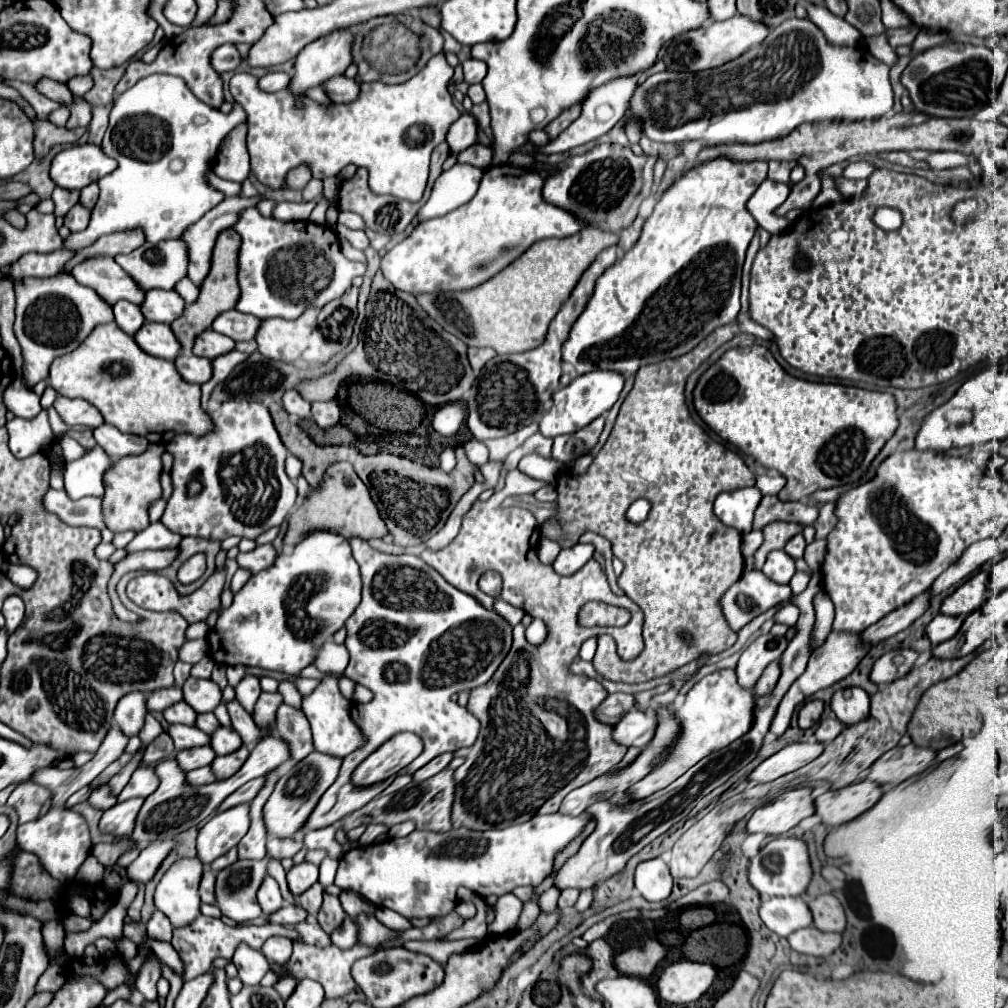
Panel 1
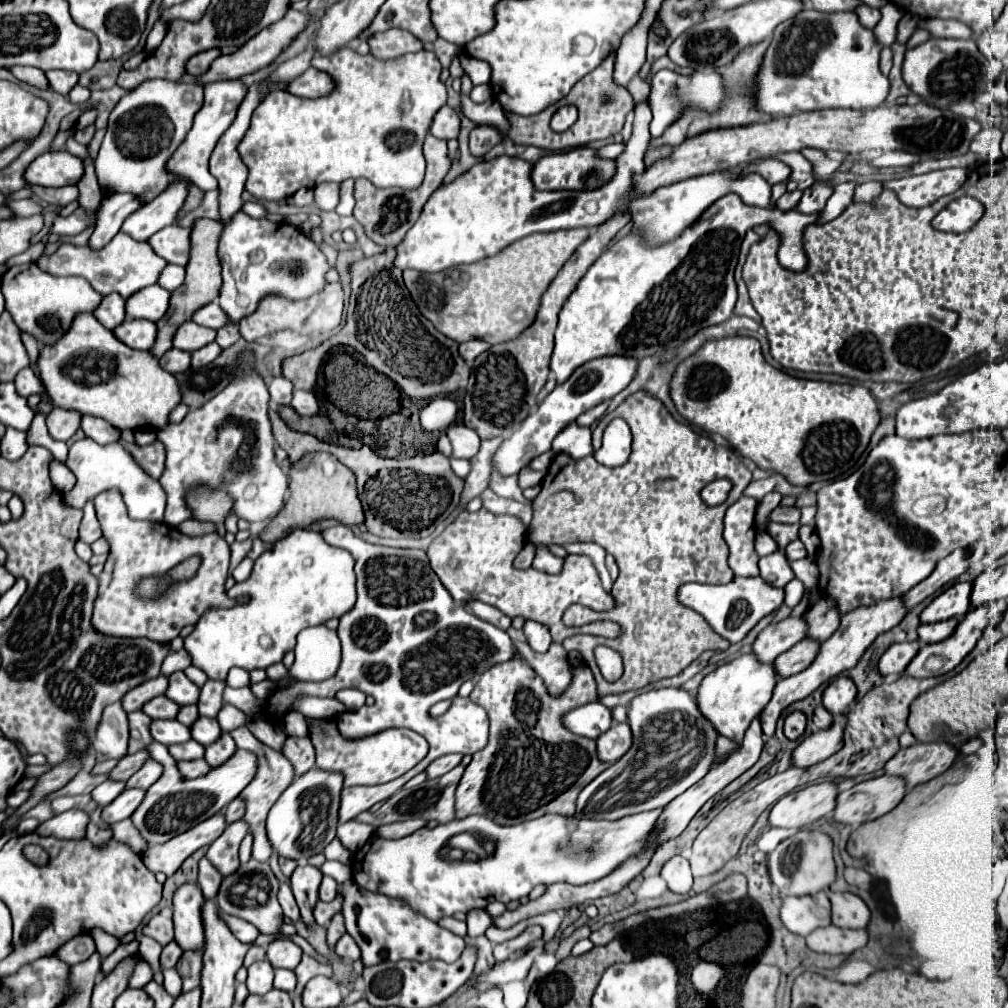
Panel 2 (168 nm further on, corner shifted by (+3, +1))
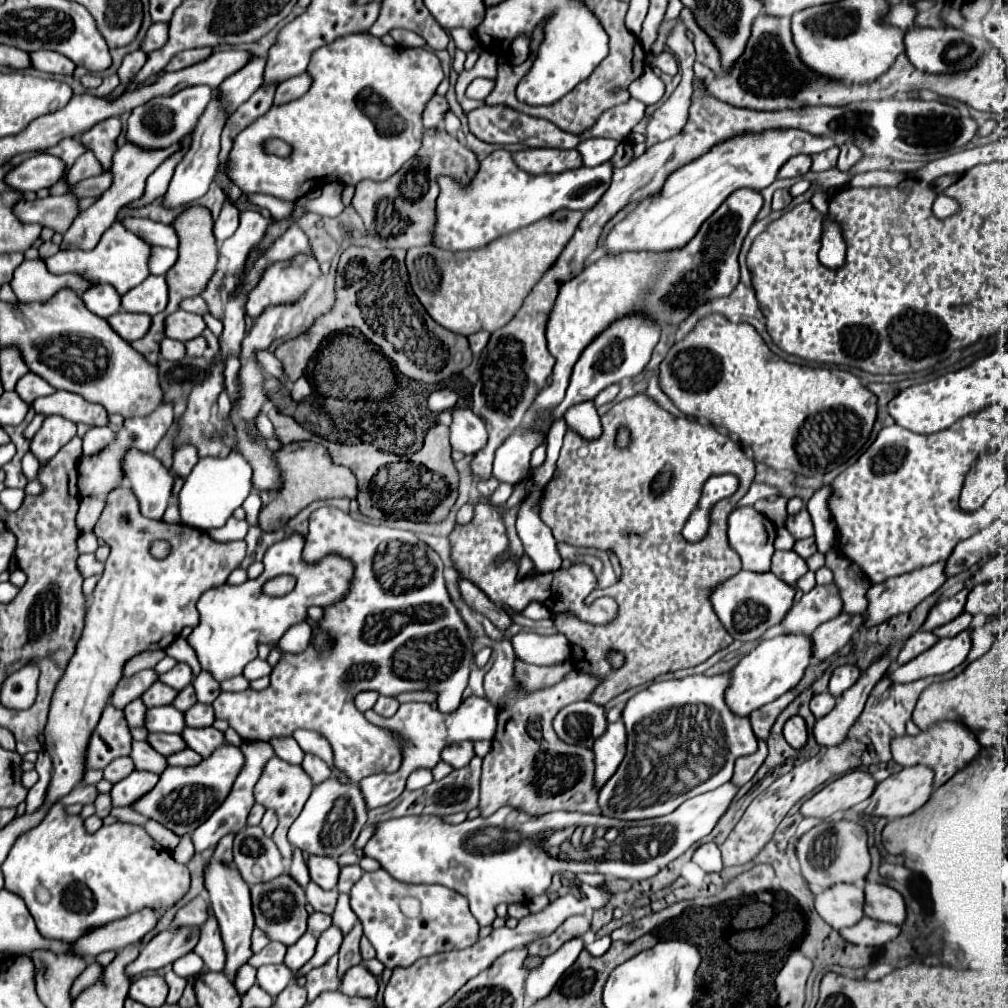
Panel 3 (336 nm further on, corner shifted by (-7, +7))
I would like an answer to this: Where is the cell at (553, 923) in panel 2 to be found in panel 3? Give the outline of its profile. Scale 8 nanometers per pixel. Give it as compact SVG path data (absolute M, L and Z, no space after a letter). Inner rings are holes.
M573 938L573 942L565 942L565 946L561 946L561 950L557 950L555 954L547 956L539 966L535 966L525 982L525 994L531 1002L537 1002L545 996L551 994L551 990L555 988L555 984L559 982L559 978L565 974L567 968L571 968L571 964L579 958L583 950L583 940Z

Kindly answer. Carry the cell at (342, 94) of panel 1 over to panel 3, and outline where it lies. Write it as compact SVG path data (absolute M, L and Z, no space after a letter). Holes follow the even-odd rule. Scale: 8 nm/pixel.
M301 74L297 78L291 78L291 80L285 80L277 86L275 90L275 96L273 96L273 106L279 106L279 104L287 104L289 100L297 100L301 98L311 86L311 78L307 74Z

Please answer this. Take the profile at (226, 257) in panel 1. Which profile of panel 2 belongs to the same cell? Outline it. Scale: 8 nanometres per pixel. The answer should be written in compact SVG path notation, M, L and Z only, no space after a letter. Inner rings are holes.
M197 220L195 226L193 226L193 232L191 232L191 260L187 264L187 280L183 284L183 288L179 288L179 292L173 292L171 294L171 308L167 310L167 316L163 316L163 320L157 322L157 342L155 342L155 348L151 350L157 358L161 358L167 350L173 348L173 336L175 336L175 330L189 322L191 316L207 306L209 302L213 302L219 292L221 292L221 262L219 262L219 254L217 254L217 248L219 248L219 238L221 238L221 232L223 232L223 224L219 220Z

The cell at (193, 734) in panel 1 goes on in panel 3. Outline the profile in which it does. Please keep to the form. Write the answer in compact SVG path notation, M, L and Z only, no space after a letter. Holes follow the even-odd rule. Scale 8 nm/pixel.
M157 706L147 708L145 712L145 728L149 732L169 732L179 734L185 728L183 712L179 712L175 706Z

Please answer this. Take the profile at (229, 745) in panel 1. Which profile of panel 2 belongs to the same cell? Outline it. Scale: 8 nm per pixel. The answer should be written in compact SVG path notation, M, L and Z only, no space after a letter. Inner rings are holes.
M199 718L193 728L191 728L191 734L193 738L203 744L203 746L209 746L213 742L219 740L219 736L223 734L223 730L219 728L219 722L213 720L213 718Z

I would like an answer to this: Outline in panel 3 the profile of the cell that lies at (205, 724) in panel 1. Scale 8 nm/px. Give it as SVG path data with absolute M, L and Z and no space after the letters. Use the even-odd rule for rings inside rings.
M187 686L185 690L181 690L181 692L175 696L173 706L175 706L177 710L185 712L189 706L193 706L193 702L197 702L197 698L195 698L195 690L193 690L193 686Z

